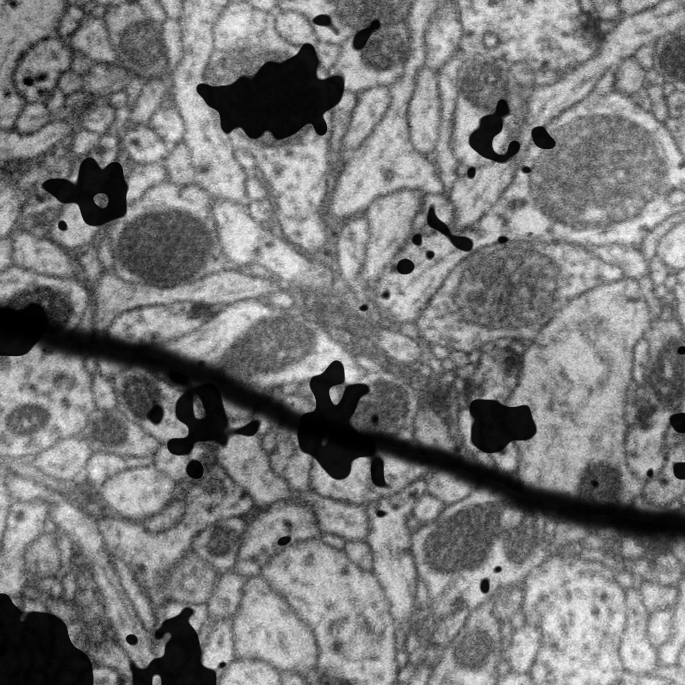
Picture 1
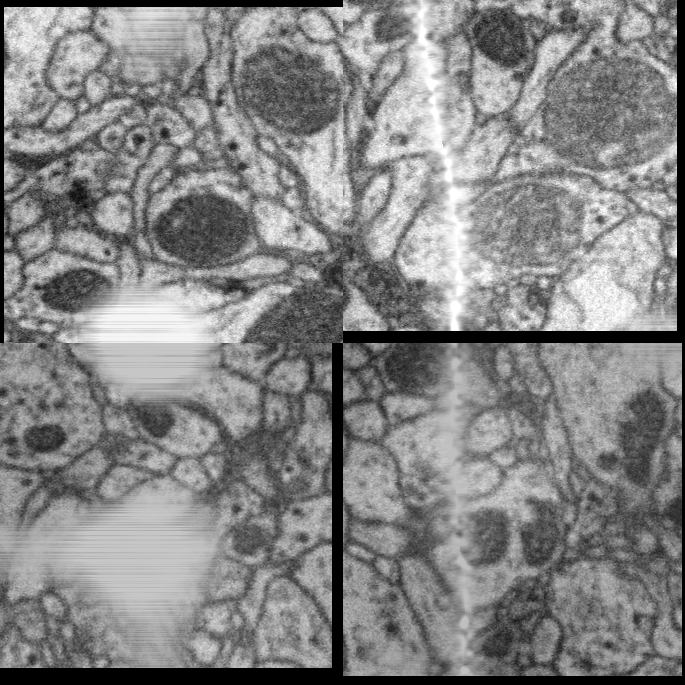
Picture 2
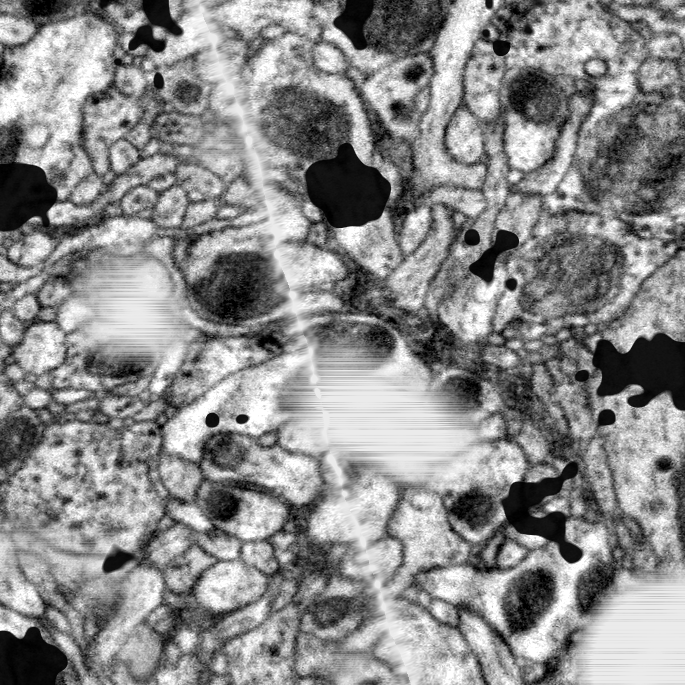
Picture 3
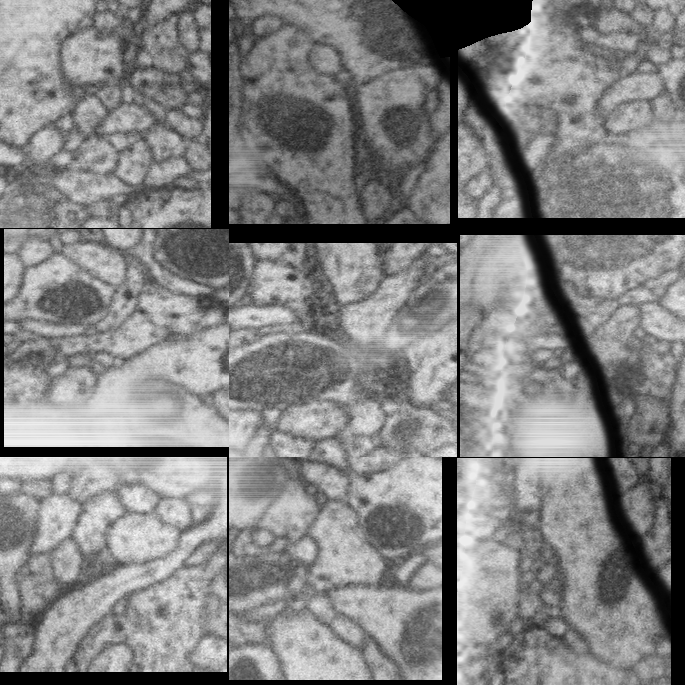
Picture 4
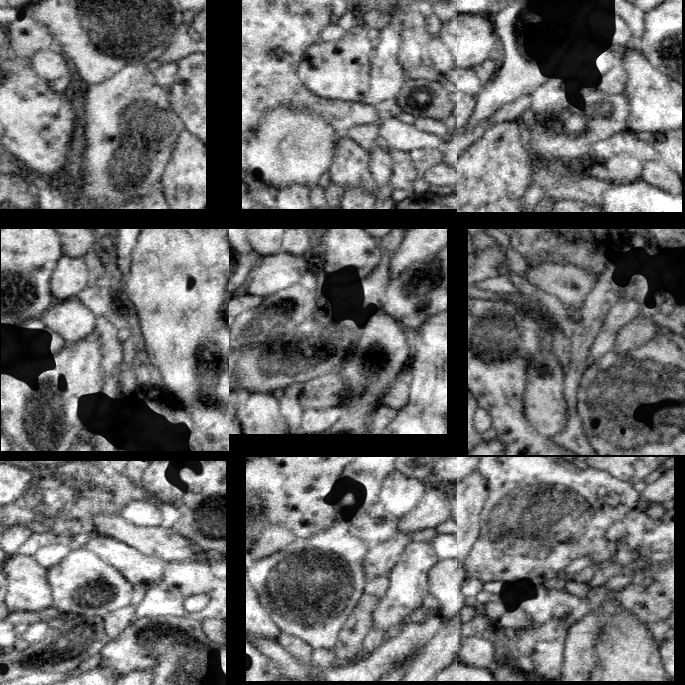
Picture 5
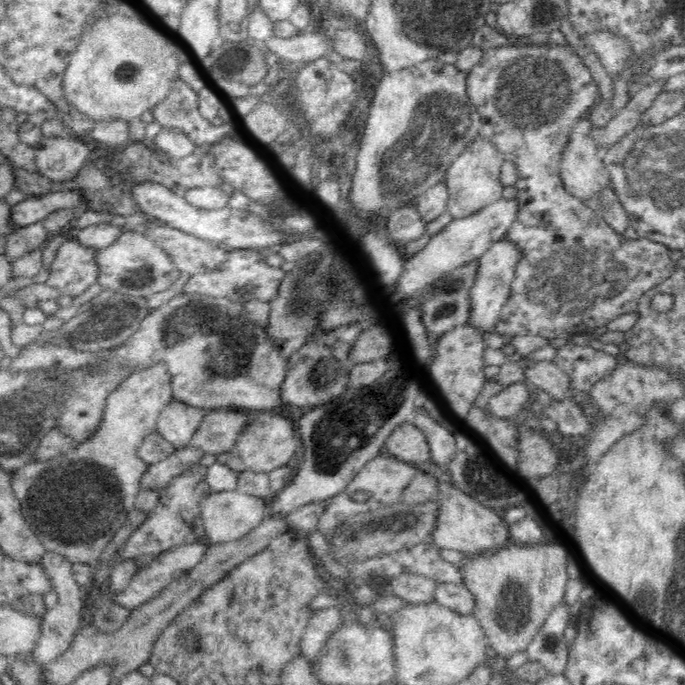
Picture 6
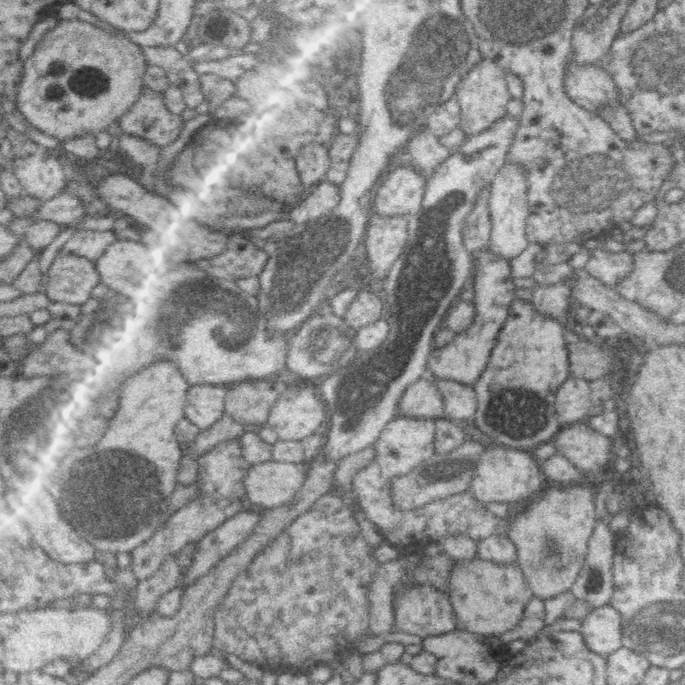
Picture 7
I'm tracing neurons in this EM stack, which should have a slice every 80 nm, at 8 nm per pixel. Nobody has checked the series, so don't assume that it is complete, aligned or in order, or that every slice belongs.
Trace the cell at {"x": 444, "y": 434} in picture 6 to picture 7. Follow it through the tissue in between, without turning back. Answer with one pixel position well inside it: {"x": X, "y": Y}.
{"x": 461, "y": 402}

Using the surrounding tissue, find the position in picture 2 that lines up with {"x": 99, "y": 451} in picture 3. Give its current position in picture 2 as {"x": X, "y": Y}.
{"x": 42, "y": 363}

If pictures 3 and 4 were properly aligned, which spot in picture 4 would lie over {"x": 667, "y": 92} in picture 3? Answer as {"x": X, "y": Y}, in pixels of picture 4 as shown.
{"x": 639, "y": 131}

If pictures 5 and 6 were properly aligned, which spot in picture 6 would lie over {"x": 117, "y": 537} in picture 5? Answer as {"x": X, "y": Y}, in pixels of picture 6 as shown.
{"x": 168, "y": 218}

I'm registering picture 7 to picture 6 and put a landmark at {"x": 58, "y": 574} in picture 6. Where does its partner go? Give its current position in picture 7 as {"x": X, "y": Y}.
{"x": 105, "y": 566}

